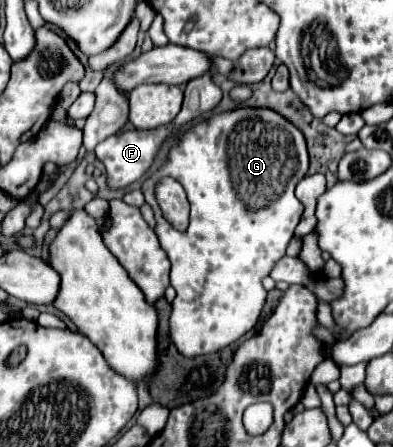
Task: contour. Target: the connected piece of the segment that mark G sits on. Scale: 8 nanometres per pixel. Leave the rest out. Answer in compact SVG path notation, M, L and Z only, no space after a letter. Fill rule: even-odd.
M235 109L191 127L191 131L179 139L179 145L171 149L167 163L143 183L145 201L153 207L157 219L155 233L171 259L171 285L177 297L171 303L173 313L169 329L177 351L185 357L215 353L255 327L267 299L263 279L271 273L275 263L285 257L303 213L303 205L293 191L307 175L307 167L307 145L297 127L269 109ZM163 177L177 179L189 197L191 219L187 231L177 231L161 215L155 187Z

